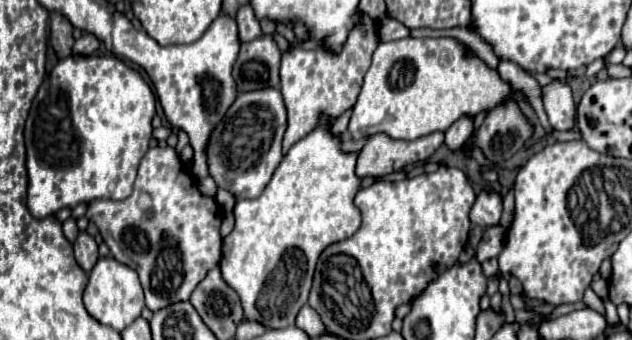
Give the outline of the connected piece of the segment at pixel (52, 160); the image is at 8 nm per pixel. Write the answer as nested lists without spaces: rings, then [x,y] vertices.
[[[69,56],[55,64],[33,98],[25,124],[29,192],[27,206],[35,218],[45,218],[61,208],[75,208],[95,198],[123,200],[131,196],[139,162],[149,148],[155,96],[143,76],[115,56]]]

